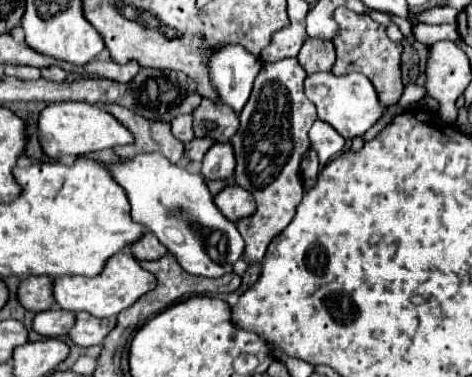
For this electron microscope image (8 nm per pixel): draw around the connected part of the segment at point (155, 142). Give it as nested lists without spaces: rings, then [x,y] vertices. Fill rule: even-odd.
[[[105,106],[107,112],[111,112],[121,124],[125,124],[131,134],[135,136],[135,142],[129,146],[115,146],[115,152],[121,158],[135,158],[137,154],[147,152],[159,152],[173,164],[179,164],[179,160],[185,158],[185,146],[181,140],[177,140],[171,132],[169,122],[157,122],[147,120],[123,106]]]

